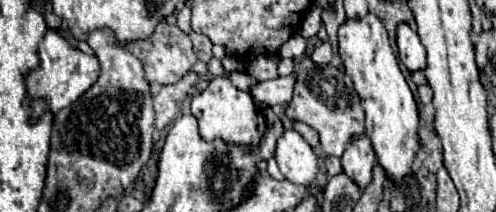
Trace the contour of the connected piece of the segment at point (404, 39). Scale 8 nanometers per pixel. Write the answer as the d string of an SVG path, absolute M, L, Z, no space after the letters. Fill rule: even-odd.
M400 24L396 44L400 62L408 68L408 72L426 70L426 48L422 48L416 30L412 30L408 24Z

